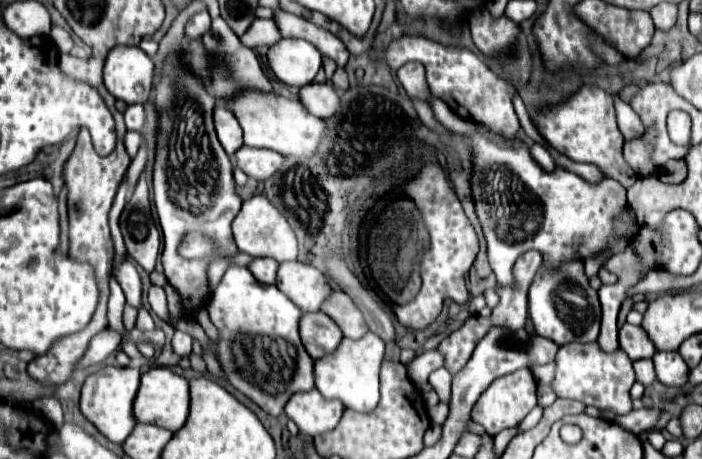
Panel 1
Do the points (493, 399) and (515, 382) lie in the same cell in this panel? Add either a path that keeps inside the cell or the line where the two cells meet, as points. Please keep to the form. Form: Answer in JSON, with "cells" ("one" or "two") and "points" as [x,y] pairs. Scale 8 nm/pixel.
{"cells":"one","points":[[504,394]]}

